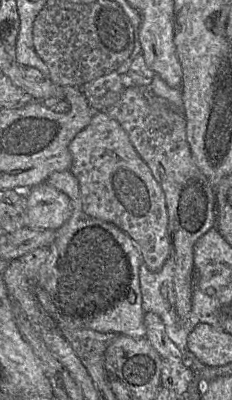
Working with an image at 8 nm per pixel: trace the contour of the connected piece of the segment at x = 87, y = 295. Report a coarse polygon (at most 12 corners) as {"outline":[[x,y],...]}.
{"outline":[[70,171],[72,214],[35,283],[60,329],[145,337],[138,246],[83,211]]}

